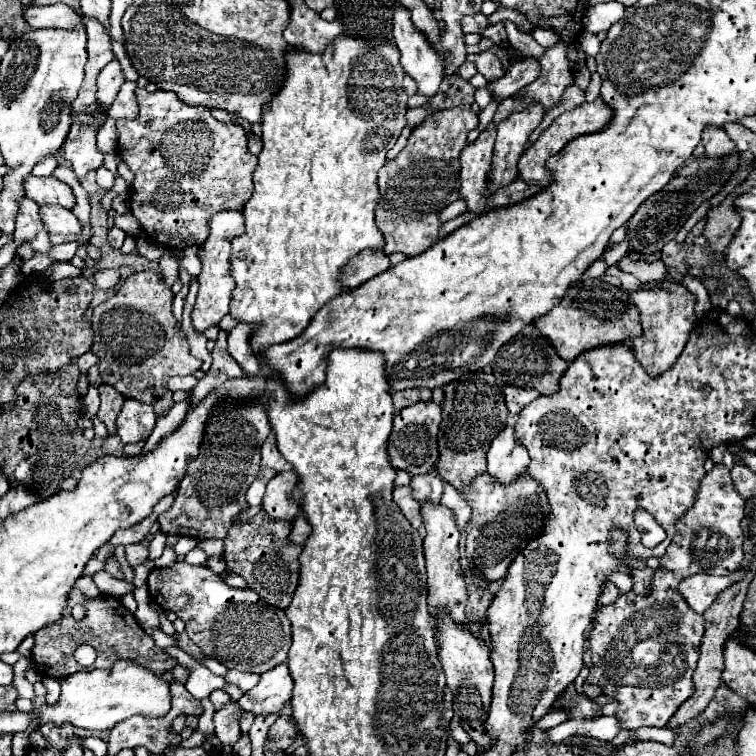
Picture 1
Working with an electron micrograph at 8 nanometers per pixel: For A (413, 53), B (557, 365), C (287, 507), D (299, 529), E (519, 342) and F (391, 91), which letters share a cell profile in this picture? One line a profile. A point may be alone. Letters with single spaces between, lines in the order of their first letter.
A
B E
C
D
F

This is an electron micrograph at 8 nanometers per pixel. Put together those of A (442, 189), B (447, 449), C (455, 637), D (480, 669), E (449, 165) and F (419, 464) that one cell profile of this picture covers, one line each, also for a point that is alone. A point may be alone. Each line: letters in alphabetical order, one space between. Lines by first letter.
A E
B
C D
F

